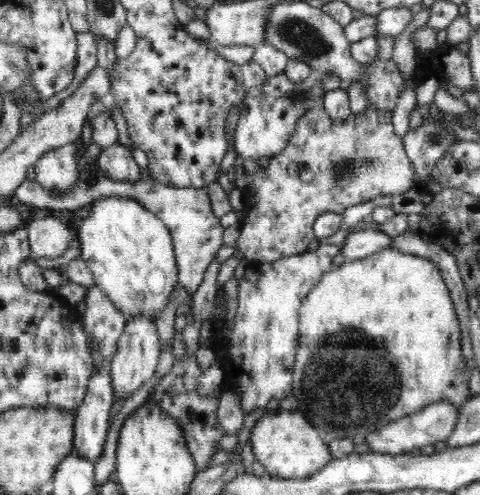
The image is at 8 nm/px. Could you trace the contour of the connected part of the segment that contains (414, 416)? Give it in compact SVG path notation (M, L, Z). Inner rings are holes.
M440 401L426 405L422 410L416 411L407 417L390 422L384 428L378 428L366 435L366 445L372 449L372 453L400 455L406 454L413 448L421 448L435 445L440 441L447 441L452 435L458 422L458 408L450 401Z

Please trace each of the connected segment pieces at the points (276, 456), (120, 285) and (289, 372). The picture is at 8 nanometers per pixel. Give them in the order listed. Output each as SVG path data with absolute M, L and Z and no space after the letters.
M296 407L266 412L254 424L250 437L258 463L266 468L270 476L278 479L308 479L333 459L327 439Z
M104 196L92 200L88 216L74 232L95 285L129 318L145 316L155 323L178 284L173 239L166 225L132 197Z
M340 238L323 243L312 252L306 250L304 254L288 255L283 259L271 263L254 264L252 282L242 280L239 282L238 307L232 325L226 325L226 332L230 332L230 348L233 366L238 366L240 372L248 374L242 378L241 410L248 414L264 408L270 400L284 400L293 395L293 366L298 346L299 337L299 310L305 296L313 286L316 286L322 275L332 269L332 260L336 254L342 252L342 240Z

